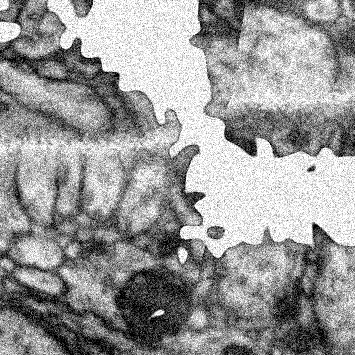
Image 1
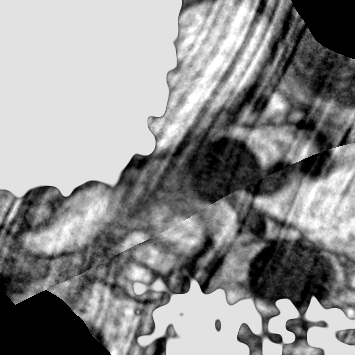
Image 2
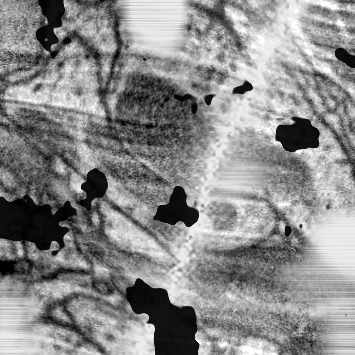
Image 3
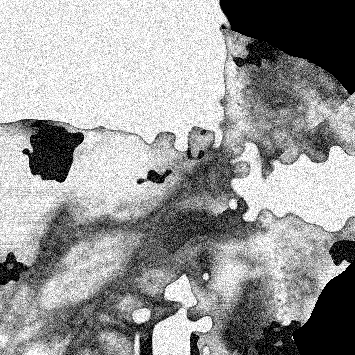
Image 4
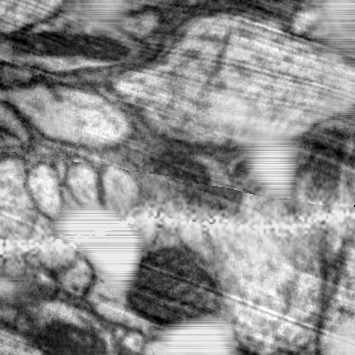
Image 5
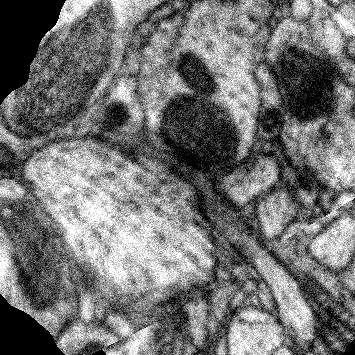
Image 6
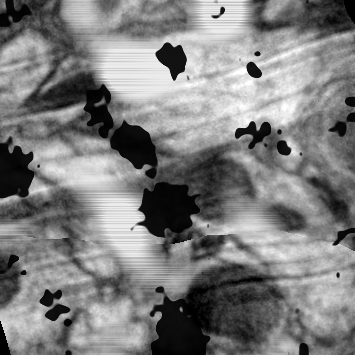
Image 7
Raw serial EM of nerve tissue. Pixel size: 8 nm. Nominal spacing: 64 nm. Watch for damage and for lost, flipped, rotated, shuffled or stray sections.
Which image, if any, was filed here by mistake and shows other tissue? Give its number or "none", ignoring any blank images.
3

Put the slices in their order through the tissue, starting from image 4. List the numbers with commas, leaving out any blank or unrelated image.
4, 5, 7, 2, 1, 6

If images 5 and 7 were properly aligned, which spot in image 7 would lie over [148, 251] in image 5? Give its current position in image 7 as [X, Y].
[194, 277]

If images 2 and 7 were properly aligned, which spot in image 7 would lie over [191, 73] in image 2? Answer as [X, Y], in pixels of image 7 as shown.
[223, 87]

